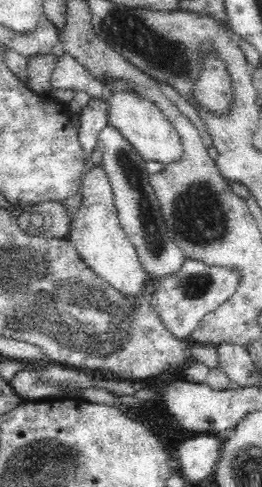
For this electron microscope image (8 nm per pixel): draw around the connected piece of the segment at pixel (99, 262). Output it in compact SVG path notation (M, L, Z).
M94 165L94 167L86 169L86 173L82 177L80 197L82 197L80 207L72 215L74 223L70 227L68 239L74 243L80 257L84 259L84 263L94 273L98 273L102 279L106 279L122 295L136 301L140 297L140 291L142 291L144 283L146 283L146 273L144 273L144 269L138 261L136 247L130 243L126 231L120 225L120 215L118 215L118 207L116 207L116 199L114 199L114 189L112 189L110 177L108 177L104 167Z

